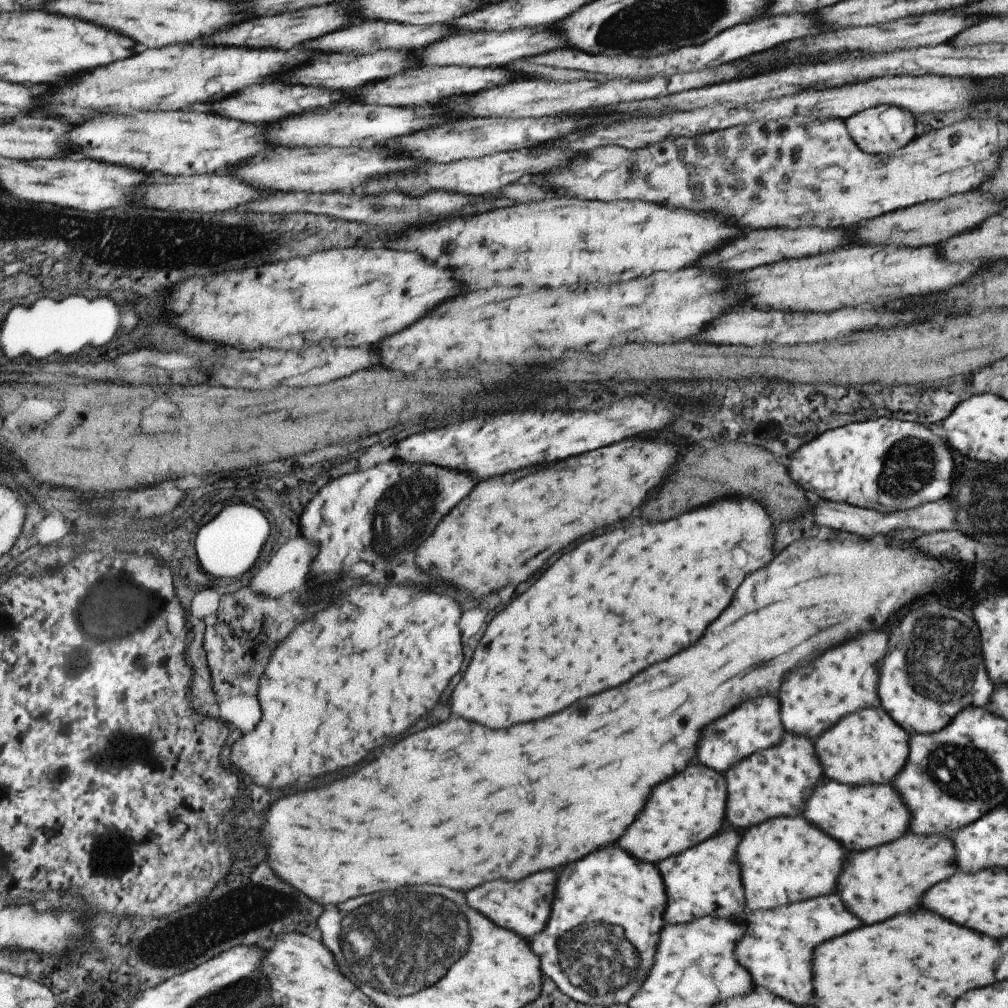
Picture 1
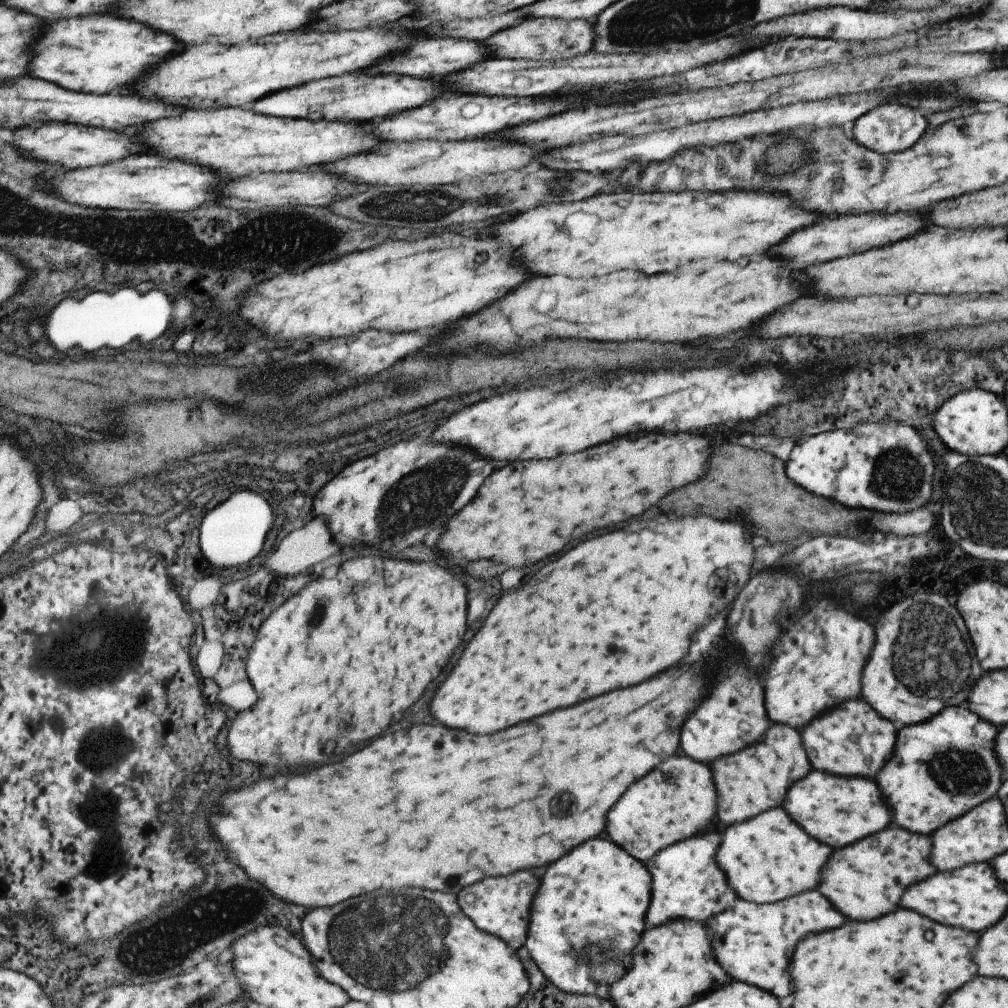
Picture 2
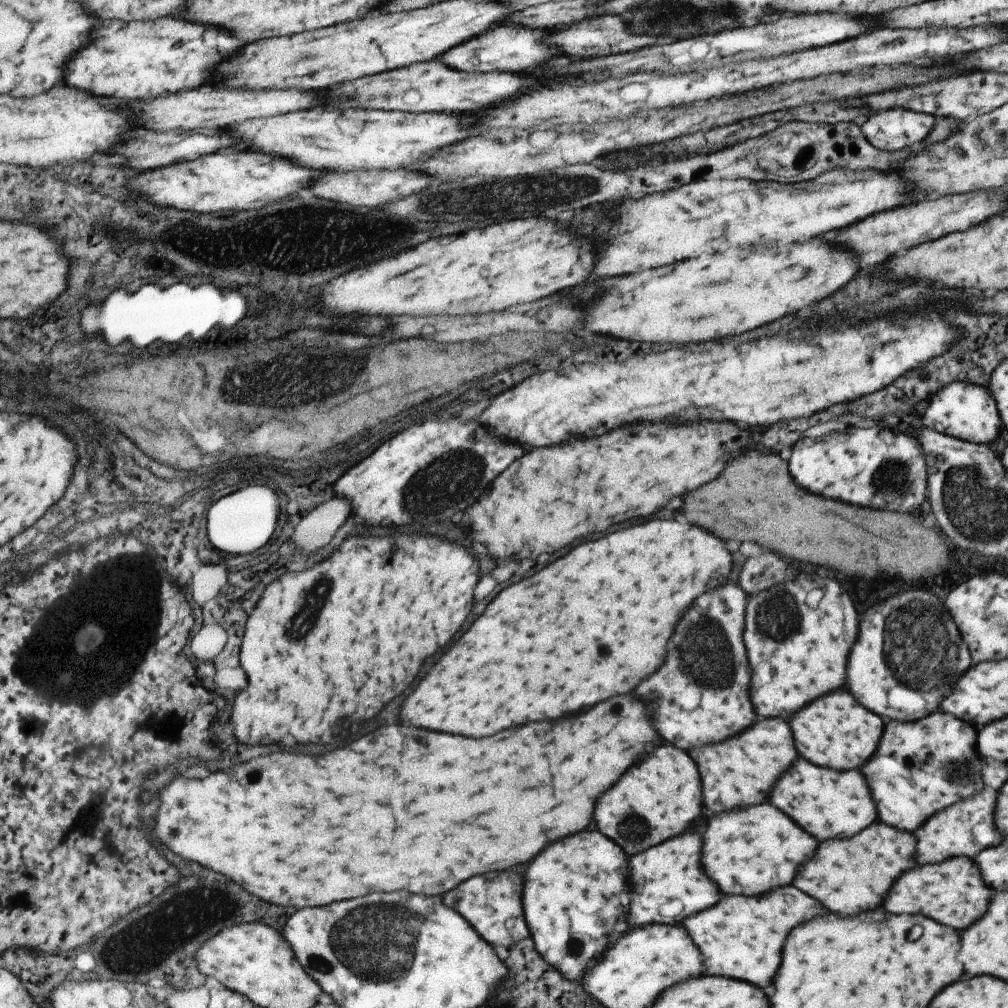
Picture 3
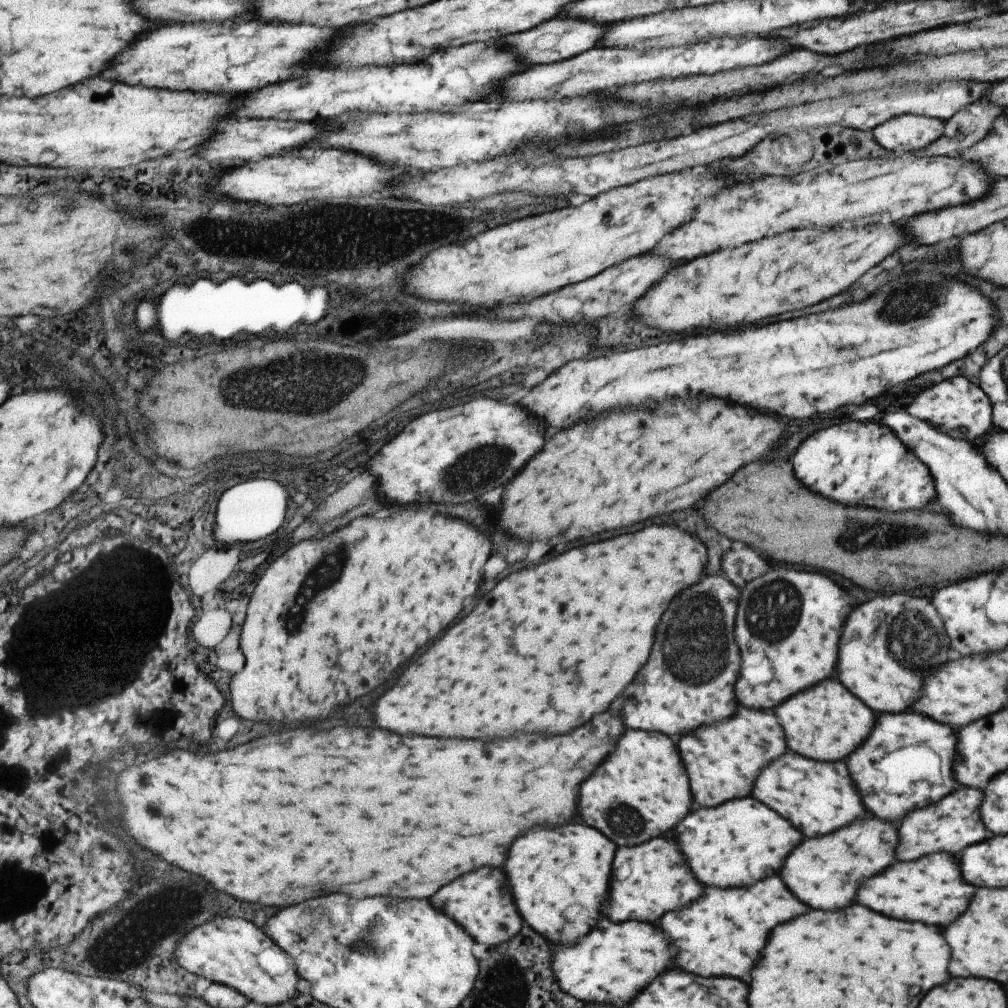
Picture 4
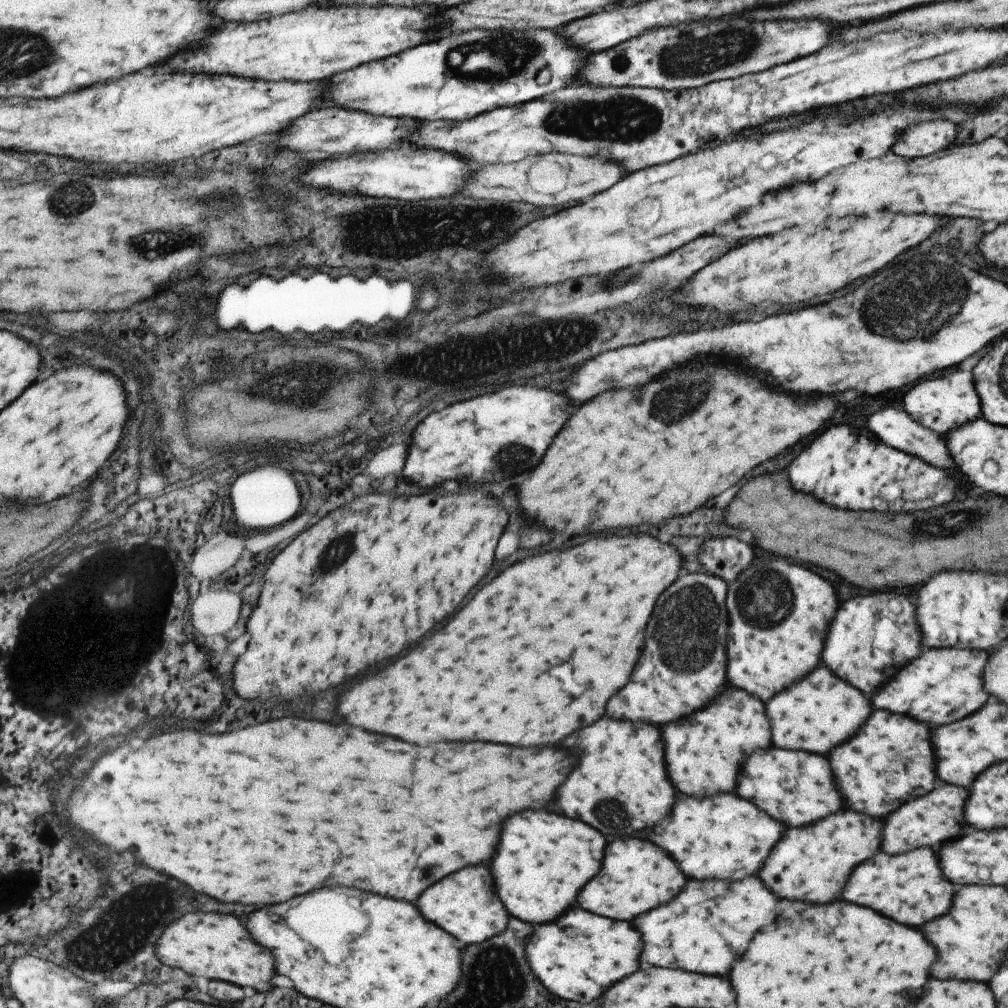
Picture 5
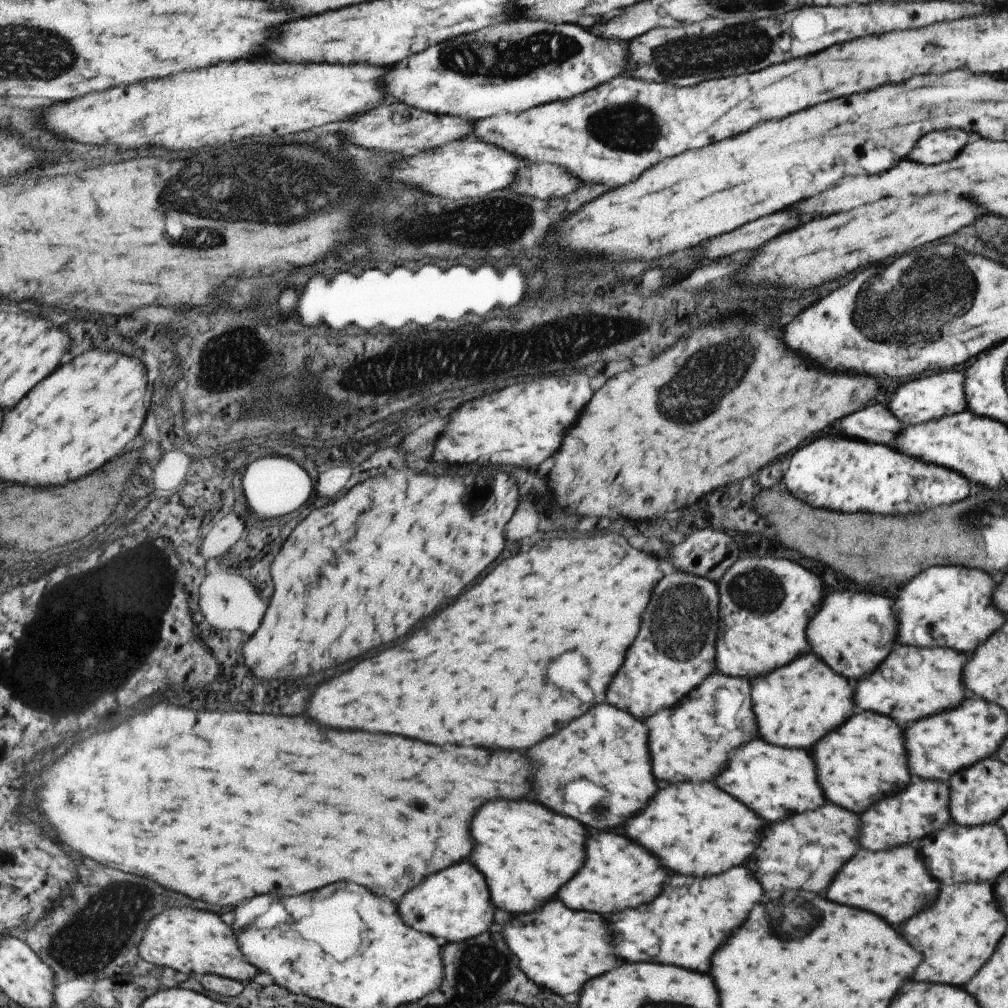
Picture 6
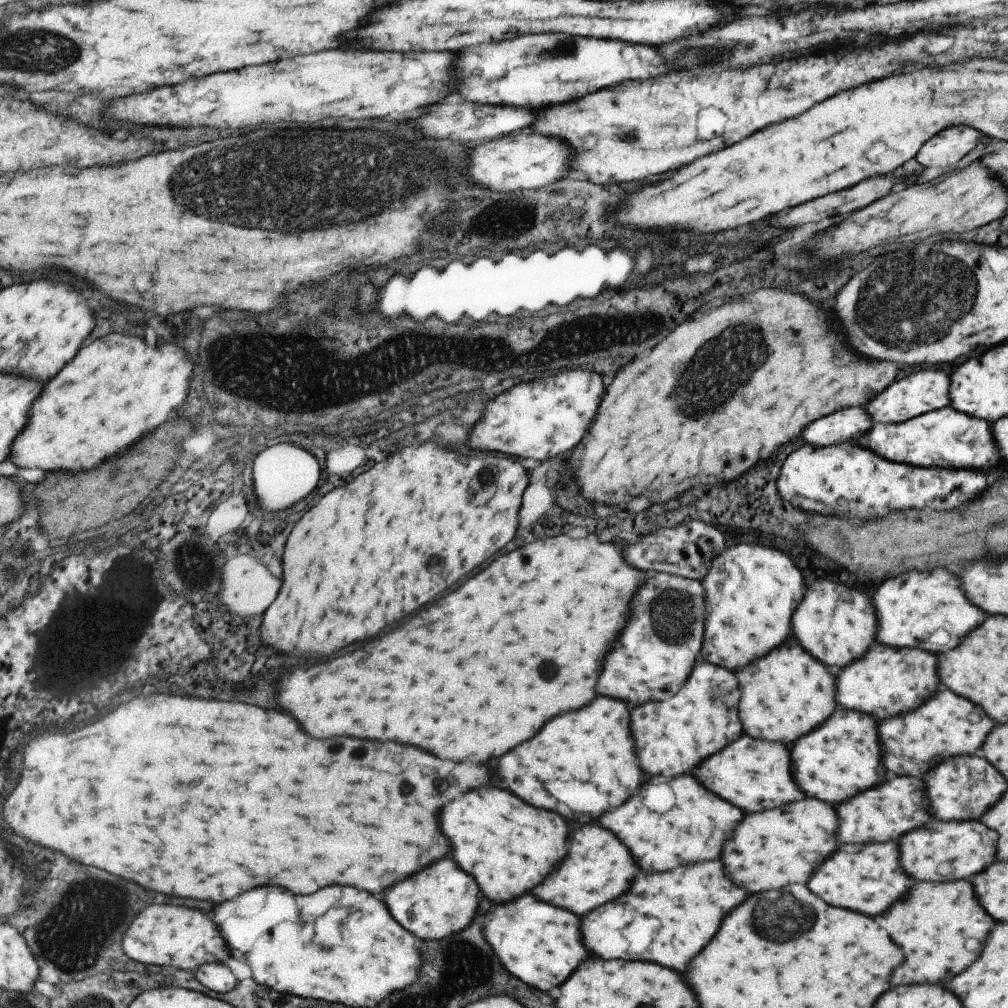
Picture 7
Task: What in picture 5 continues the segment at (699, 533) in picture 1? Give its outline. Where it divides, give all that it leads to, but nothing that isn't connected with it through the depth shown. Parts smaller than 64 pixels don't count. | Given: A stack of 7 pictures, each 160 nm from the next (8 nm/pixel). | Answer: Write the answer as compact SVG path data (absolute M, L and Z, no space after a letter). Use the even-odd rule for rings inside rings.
M639 534L639 536L607 536L607 538L591 538L575 548L569 550L559 550L559 552L541 552L541 554L533 554L509 568L505 568L497 578L493 578L491 582L487 582L479 592L475 592L475 596L471 596L471 600L457 610L449 622L439 628L437 632L433 632L429 638L423 640L423 644L419 644L419 648L411 648L411 652L407 652L407 656L395 660L393 664L389 664L387 668L383 668L379 674L361 680L357 686L353 686L347 694L343 694L343 706L339 706L339 712L355 726L359 728L367 728L369 732L379 732L379 734L387 734L387 736L395 736L413 744L429 744L429 742L469 742L469 740L485 740L485 742L499 742L499 744L509 744L509 746L553 746L559 744L567 734L575 732L581 726L593 724L605 710L607 700L611 698L611 694L615 694L621 686L627 684L629 674L641 654L643 648L643 630L647 624L647 618L655 606L657 596L667 588L667 584L671 584L677 578L677 572L681 568L681 558L675 550L675 546L671 544L661 544L659 540L655 540L653 536L647 534ZM573 656L577 656L577 668L585 670L581 672L581 676L591 676L593 684L583 684L583 694L585 696L571 696L571 694L555 694L555 706L553 708L537 708L537 702L541 700L533 700L533 696L529 698L529 684L535 684L537 678L545 672L549 672L555 664L567 662Z

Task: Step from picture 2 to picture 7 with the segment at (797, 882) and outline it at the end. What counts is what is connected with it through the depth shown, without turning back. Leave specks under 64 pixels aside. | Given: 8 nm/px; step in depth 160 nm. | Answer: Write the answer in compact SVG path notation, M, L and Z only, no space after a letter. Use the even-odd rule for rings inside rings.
M683 774L671 780L651 776L651 782L645 782L631 800L603 814L599 824L627 846L641 870L667 872L677 866L719 860L723 842L741 818L743 812L739 808L713 796L693 776ZM645 796L649 796L649 800Z

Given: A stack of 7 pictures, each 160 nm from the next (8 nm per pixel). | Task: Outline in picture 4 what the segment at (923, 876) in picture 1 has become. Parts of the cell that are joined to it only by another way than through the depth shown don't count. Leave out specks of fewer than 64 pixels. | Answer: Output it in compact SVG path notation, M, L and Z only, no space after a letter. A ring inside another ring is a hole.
M859 818L855 824L839 828L829 836L803 840L783 862L781 880L797 900L809 908L841 910L855 898L857 888L871 876L879 874L893 862L897 830L877 818ZM833 834L833 836L831 836Z

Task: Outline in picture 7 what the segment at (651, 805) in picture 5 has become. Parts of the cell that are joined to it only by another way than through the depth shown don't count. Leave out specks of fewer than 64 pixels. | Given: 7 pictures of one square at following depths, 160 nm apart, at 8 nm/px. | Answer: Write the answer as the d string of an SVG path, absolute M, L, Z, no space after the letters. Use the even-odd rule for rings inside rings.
M603 696L595 698L595 702L591 702L589 708L581 712L567 712L549 720L529 742L523 742L511 752L503 754L503 758L499 758L497 772L497 778L517 798L535 808L547 808L557 814L559 808L569 806L565 806L565 802L561 800L555 800L555 796L547 788L543 788L543 784L553 780L569 782L571 778L593 784L597 796L591 810L587 810L587 814L575 814L573 808L569 808L569 814L563 814L567 820L575 820L581 824L591 824L591 820L597 820L603 814L601 810L613 810L621 806L643 780L633 752L627 706L619 700Z

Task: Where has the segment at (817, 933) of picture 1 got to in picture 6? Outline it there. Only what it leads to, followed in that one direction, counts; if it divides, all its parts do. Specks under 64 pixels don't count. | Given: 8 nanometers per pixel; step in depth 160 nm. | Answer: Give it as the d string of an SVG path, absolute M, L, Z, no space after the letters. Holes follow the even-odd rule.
M743 866L719 874L719 880L717 876L693 878L693 876L671 874L667 878L667 884L663 884L663 892L651 904L609 916L611 930L621 932L621 934L613 934L611 942L615 944L619 958L629 962L661 962L661 964L675 964L695 972L709 972L709 956L713 954L713 950L717 950L731 936L731 932L739 928L739 924L743 924L749 908L757 904L761 896L763 896L761 886Z

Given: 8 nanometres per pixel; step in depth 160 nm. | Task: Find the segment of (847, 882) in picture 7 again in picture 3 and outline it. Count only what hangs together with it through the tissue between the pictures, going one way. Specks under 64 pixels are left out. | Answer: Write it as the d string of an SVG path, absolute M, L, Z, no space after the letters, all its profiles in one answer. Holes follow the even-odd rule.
M951 858L943 864L931 864L931 866L917 866L911 872L905 872L895 880L891 886L891 892L887 892L887 898L883 902L883 908L889 914L923 914L941 926L949 926L955 930L963 930L969 924L973 924L977 918L983 916L987 910L991 890L985 886L979 870L969 858Z

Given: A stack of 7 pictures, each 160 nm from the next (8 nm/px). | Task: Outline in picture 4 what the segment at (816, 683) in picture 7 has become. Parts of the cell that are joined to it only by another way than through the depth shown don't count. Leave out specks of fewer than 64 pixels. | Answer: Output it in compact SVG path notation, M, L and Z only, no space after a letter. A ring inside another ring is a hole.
M823 680L823 684L795 694L791 700L778 704L772 713L785 732L787 748L817 762L843 760L869 736L875 722L873 712L835 680Z

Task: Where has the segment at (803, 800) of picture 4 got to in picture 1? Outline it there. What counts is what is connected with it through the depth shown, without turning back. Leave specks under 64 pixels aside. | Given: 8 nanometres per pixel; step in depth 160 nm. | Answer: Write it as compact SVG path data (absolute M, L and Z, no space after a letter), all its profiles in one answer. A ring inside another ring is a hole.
M825 782L814 788L805 804L803 818L817 824L819 830L827 832L845 850L867 850L885 842L893 842L903 832L909 831L909 814L899 793L890 785L841 786L839 782Z

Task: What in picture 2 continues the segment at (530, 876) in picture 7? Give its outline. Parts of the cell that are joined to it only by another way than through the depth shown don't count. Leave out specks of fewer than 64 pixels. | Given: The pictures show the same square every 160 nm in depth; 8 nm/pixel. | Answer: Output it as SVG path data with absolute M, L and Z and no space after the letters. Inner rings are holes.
M605 838L587 840L547 866L539 884L539 894L535 894L535 904L531 906L524 944L537 968L551 984L564 993L608 998L610 986L631 966L632 952L643 932L643 916L651 896L649 874L639 860Z

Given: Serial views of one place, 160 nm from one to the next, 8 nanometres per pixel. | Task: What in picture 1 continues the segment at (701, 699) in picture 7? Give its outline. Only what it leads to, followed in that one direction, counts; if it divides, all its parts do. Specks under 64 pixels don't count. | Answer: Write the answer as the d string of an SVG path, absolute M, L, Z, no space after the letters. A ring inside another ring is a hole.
M787 731L783 733L781 742L775 748L767 748L767 760L763 752L755 752L755 756L749 756L747 760L741 760L737 766L733 765L725 772L727 782L727 822L735 828L749 828L763 820L775 818L775 816L799 816L803 812L807 796L811 796L814 788L823 780L823 770L817 762L817 756L813 752L812 739L804 736L793 736Z

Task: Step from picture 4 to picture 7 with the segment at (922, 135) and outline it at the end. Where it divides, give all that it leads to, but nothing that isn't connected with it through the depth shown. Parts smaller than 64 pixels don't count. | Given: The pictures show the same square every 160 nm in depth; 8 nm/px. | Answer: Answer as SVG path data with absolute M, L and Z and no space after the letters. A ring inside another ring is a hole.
M967 126L947 128L935 136L931 136L917 152L915 160L923 168L945 168L953 162L959 162L975 144L979 132Z

